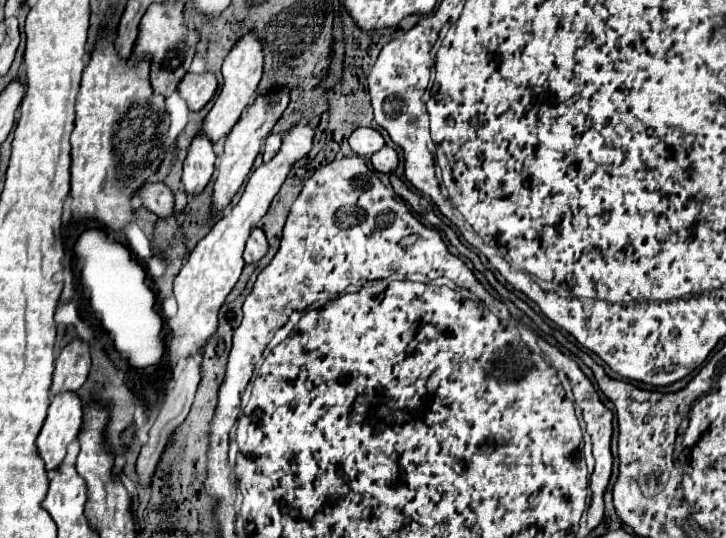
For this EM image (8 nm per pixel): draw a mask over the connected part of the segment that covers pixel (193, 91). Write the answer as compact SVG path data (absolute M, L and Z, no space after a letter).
M188 72L182 80L180 80L180 86L178 86L178 92L180 96L186 100L188 108L192 112L198 112L216 92L216 78L214 74L210 72L202 72L202 74L194 74L194 72Z

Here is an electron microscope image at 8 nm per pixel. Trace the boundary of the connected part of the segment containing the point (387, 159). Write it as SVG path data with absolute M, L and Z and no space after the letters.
M384 146L382 150L378 150L374 156L372 156L372 166L378 170L378 172L386 172L386 174L392 174L398 166L398 154L394 148L390 146Z

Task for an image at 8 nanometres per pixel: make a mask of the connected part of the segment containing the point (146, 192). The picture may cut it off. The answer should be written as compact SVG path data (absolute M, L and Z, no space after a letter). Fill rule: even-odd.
M144 182L136 194L132 194L136 206L144 206L156 216L174 216L174 196L162 182Z

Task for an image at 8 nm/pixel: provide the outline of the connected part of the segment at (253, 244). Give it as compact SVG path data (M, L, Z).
M254 228L248 242L246 242L246 250L244 250L244 262L252 264L262 260L268 254L268 238L266 232L260 228Z

